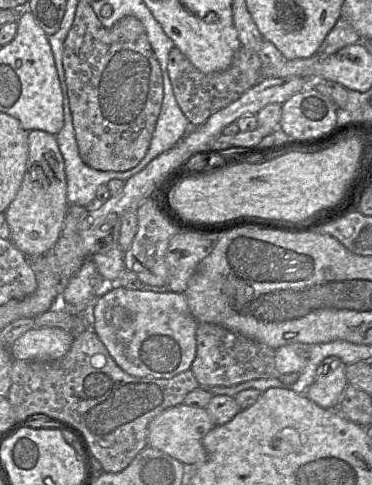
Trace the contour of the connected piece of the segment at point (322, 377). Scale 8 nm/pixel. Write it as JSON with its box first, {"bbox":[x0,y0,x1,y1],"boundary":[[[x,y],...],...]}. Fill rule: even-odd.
{"bbox":[306,357,348,410],"boundary":[[[338,357],[324,359],[318,366],[315,378],[306,396],[318,406],[337,410],[348,385],[346,366]]]}

